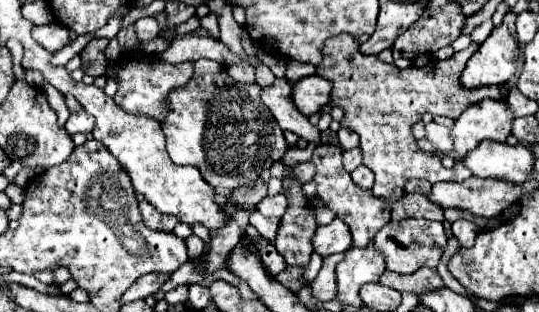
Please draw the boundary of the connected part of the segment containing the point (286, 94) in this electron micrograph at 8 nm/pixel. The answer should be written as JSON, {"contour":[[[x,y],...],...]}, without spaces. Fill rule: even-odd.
{"contour":[[[274,79],[270,87],[262,89],[260,99],[270,109],[270,113],[276,117],[278,125],[284,131],[288,129],[298,137],[304,137],[306,141],[316,141],[320,137],[320,131],[314,125],[310,125],[306,115],[298,113],[298,109],[290,99],[290,93],[292,93],[292,87],[286,79]]]}

